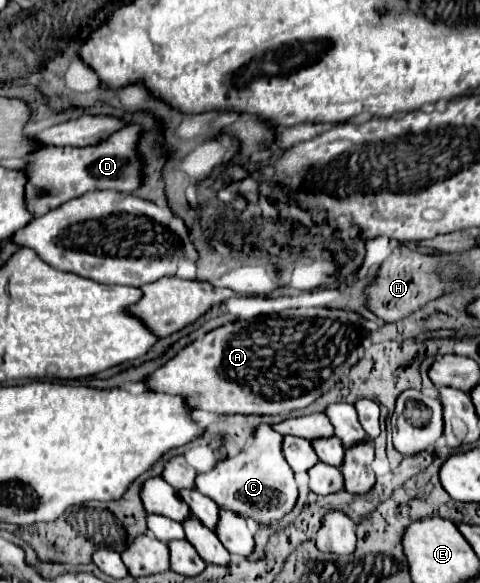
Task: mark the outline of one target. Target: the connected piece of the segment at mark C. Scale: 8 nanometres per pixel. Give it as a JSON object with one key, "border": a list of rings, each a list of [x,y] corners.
{"border":[[[258,426],[254,444],[234,458],[222,460],[214,470],[196,476],[196,490],[212,498],[222,510],[232,510],[252,518],[258,524],[272,524],[294,510],[298,502],[298,484],[282,452],[284,436],[272,426]]]}

